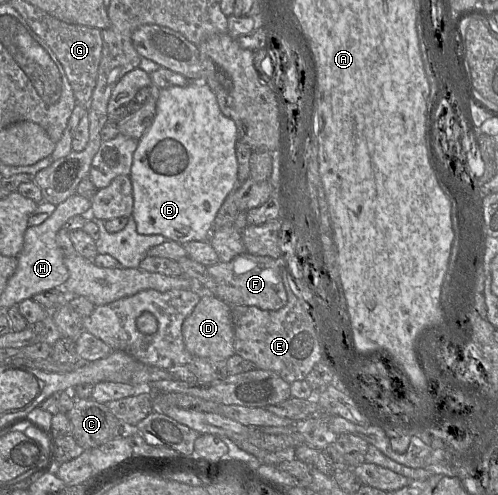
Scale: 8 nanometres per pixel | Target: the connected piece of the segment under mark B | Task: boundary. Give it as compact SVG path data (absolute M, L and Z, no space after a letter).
M189 82L186 86L158 90L155 117L138 141L130 173L134 200L132 216L138 233L162 235L180 244L209 240L219 208L239 184L237 140L234 121L223 115L215 94L206 83Z

